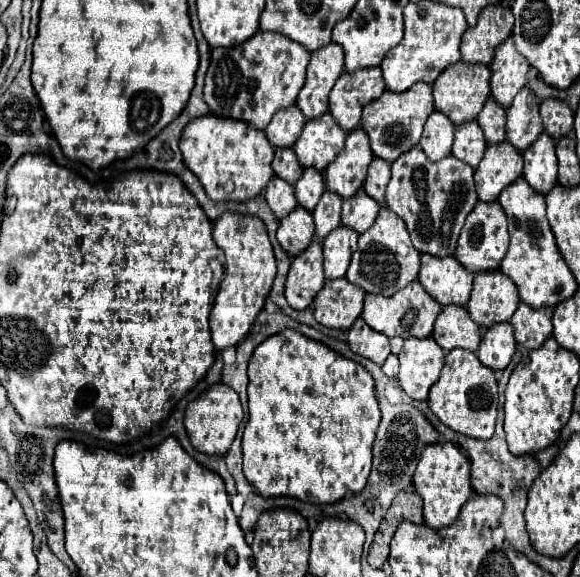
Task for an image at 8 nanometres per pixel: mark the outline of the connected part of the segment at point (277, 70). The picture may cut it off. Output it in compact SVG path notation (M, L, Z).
M259 30L247 42L233 48L213 48L205 74L205 102L221 118L235 118L265 130L273 114L295 104L305 84L309 52L279 32Z

